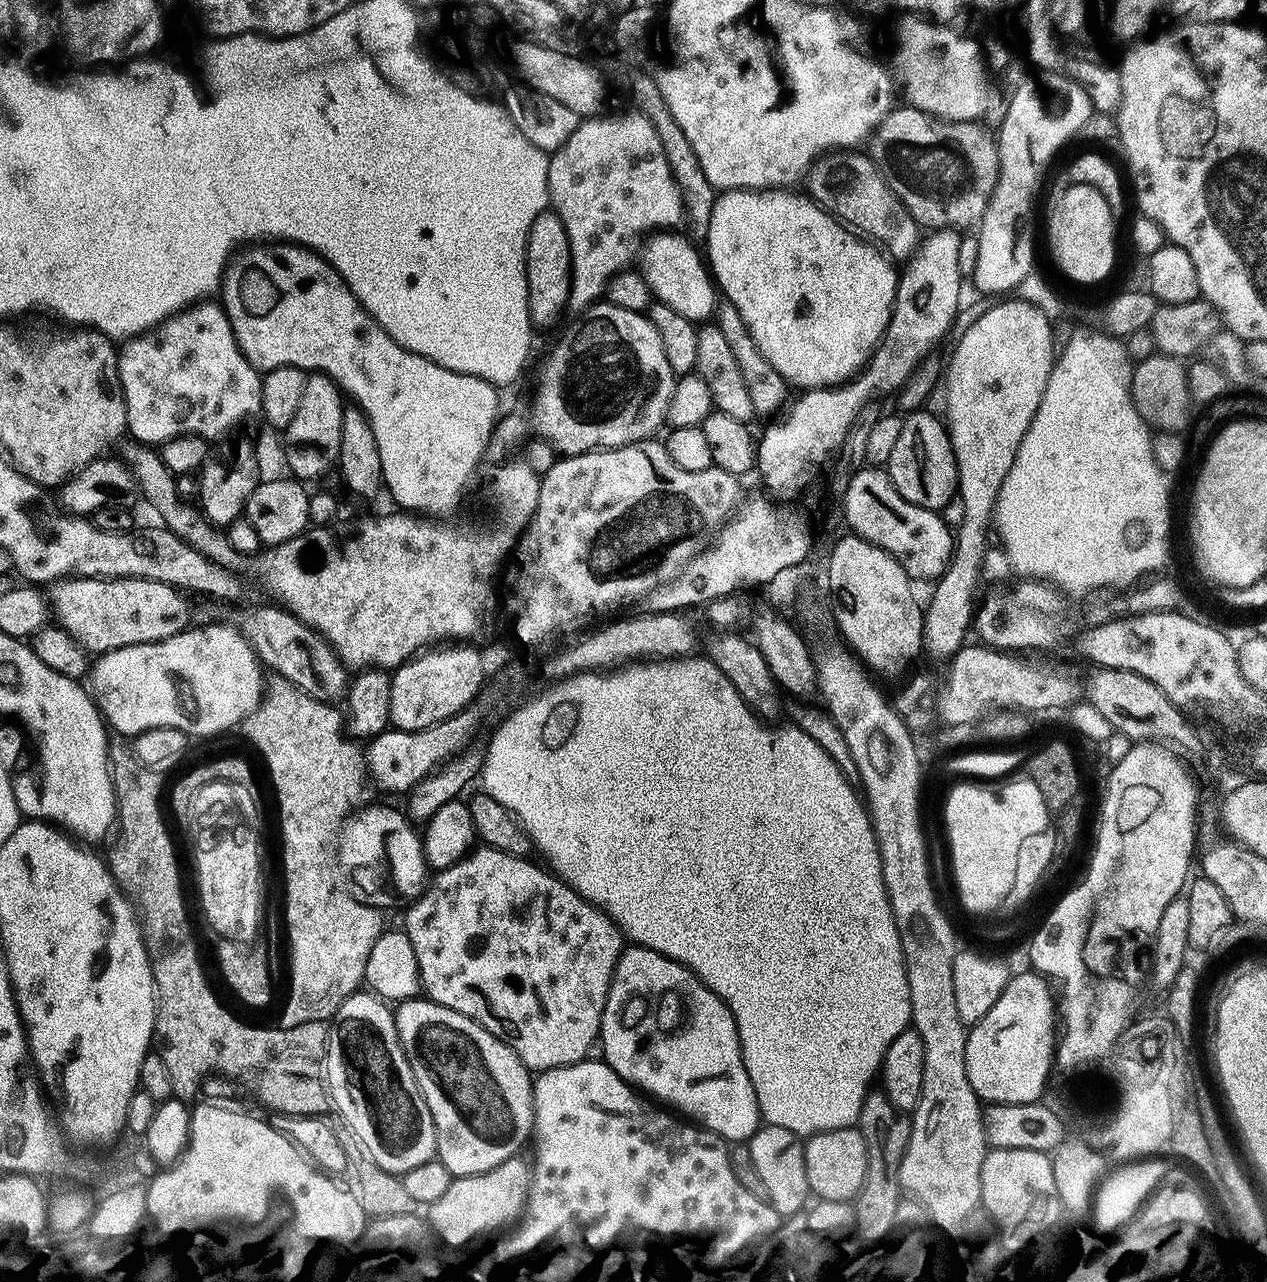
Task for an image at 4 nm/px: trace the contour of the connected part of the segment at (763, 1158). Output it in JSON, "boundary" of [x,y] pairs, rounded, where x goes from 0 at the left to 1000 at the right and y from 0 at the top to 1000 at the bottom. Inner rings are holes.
{"boundary":[[[603,877],[589,890],[591,902],[596,913],[602,920],[607,932],[607,939],[617,950],[635,945],[639,939],[638,920],[636,919],[635,890],[627,881],[617,878]]]}

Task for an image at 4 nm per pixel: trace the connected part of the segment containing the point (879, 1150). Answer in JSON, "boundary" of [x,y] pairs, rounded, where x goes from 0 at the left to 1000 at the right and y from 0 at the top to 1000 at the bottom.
{"boundary":[[[688,850],[680,860],[677,879],[684,891],[684,919],[672,939],[675,963],[685,970],[695,970],[708,960],[709,941],[712,938],[710,910],[718,891],[720,874],[707,865],[697,850]]]}

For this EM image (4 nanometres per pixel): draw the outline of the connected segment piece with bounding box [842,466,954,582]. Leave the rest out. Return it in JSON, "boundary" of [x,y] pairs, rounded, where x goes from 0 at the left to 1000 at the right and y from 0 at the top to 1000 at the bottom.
{"boundary":[[[683,363],[679,368],[674,370],[670,381],[665,385],[665,395],[665,408],[672,411],[670,412],[675,417],[679,418],[684,423],[699,429],[708,438],[713,442],[715,448],[721,453],[733,452],[738,454],[745,449],[748,441],[751,439],[753,430],[753,415],[747,408],[741,399],[728,395],[721,395],[721,392],[715,392],[712,385],[706,379],[706,376],[701,372],[700,367],[695,363]]]}

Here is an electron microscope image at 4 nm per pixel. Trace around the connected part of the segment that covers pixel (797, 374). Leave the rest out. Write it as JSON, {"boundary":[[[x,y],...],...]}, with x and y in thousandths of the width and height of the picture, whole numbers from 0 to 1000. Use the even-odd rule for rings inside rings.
{"boundary":[[[586,148],[582,150],[568,150],[564,154],[563,158],[563,165],[560,167],[560,173],[559,178],[559,183],[557,185],[557,190],[559,190],[559,200],[557,197],[557,206],[560,210],[560,215],[567,227],[570,229],[571,233],[575,234],[579,240],[582,242],[582,245],[585,246],[586,251],[588,252],[589,257],[591,258],[592,264],[597,268],[598,273],[604,278],[605,282],[608,282],[609,285],[611,285],[611,289],[621,297],[623,300],[628,304],[637,304],[639,303],[659,303],[661,300],[668,300],[680,287],[684,284],[685,281],[688,278],[688,274],[691,273],[692,268],[695,267],[695,263],[697,262],[699,254],[702,251],[704,247],[704,239],[707,235],[707,220],[709,218],[709,209],[706,205],[692,191],[680,186],[676,182],[670,179],[667,176],[664,175],[659,168],[651,165],[643,156],[639,154],[637,152],[632,151],[631,153],[628,148],[601,148],[598,150],[588,150]]]}

